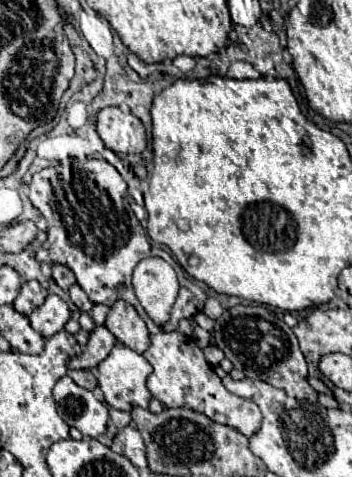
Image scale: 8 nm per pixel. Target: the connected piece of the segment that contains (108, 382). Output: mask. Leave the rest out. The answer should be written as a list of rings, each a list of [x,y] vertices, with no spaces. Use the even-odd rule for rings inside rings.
[[[115,344],[111,354],[97,366],[97,370],[99,370],[99,386],[101,386],[103,394],[105,394],[105,402],[111,408],[129,412],[133,406],[141,406],[141,408],[149,406],[151,392],[147,390],[145,380],[147,380],[147,376],[151,374],[153,368],[139,352],[127,348],[125,344]]]

